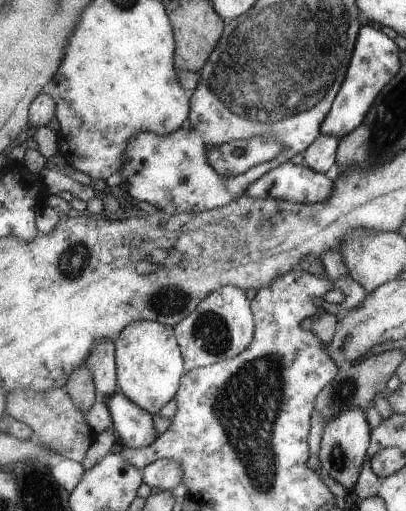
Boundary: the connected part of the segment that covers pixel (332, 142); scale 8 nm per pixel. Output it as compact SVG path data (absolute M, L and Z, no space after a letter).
M320 134L303 153L302 164L313 171L325 174L336 165L339 138Z

